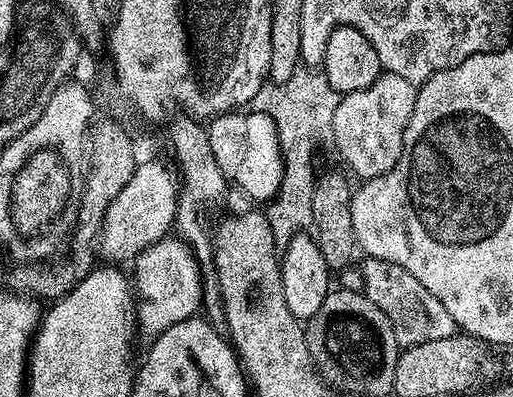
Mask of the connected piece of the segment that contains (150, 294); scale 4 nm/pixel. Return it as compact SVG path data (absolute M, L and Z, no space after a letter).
M159 239L136 256L134 266L134 294L138 300L136 321L141 336L161 335L166 329L170 329L170 325L191 319L199 312L196 310L201 310L206 290L206 284L200 280L202 264L197 261L192 248L183 239Z

